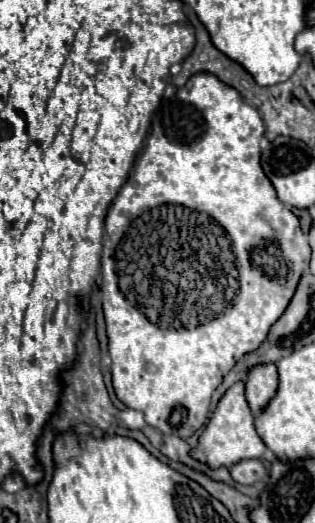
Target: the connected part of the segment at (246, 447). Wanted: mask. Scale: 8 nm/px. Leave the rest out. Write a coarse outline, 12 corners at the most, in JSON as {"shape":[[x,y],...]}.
{"shape":[[236,382],[218,402],[194,458],[232,466],[268,448]]}

